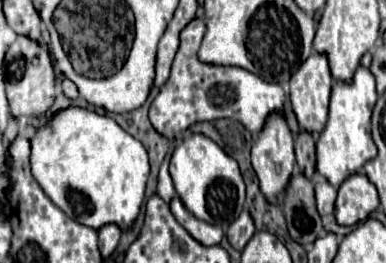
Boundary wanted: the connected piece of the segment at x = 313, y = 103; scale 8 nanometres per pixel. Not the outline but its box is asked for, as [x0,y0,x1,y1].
[290,53,332,133]

